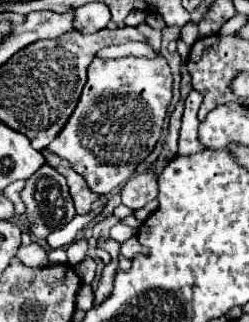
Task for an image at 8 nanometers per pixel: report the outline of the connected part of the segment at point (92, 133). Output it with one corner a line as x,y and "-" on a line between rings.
161,54
155,58
95,58
89,66
81,100
61,136
49,144
49,150
69,160
73,170
85,178
91,192
105,196
117,190
135,174
135,168
151,154
159,140
171,104
171,84
171,68

